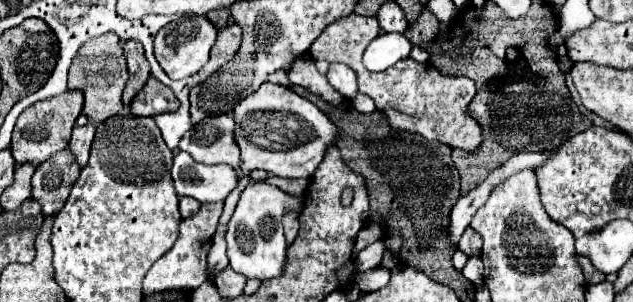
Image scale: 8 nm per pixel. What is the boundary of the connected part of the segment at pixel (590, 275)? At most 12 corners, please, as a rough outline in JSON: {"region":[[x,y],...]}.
{"region":[[577,254],[585,282],[599,284],[605,276],[593,268],[589,258]]}

